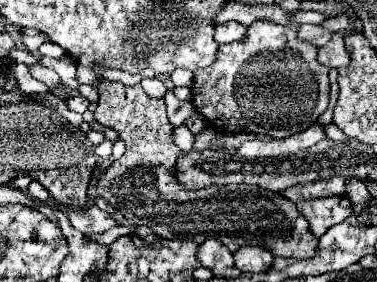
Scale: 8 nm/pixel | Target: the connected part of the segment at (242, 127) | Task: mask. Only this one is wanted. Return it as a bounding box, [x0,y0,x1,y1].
[192,20,328,138]

